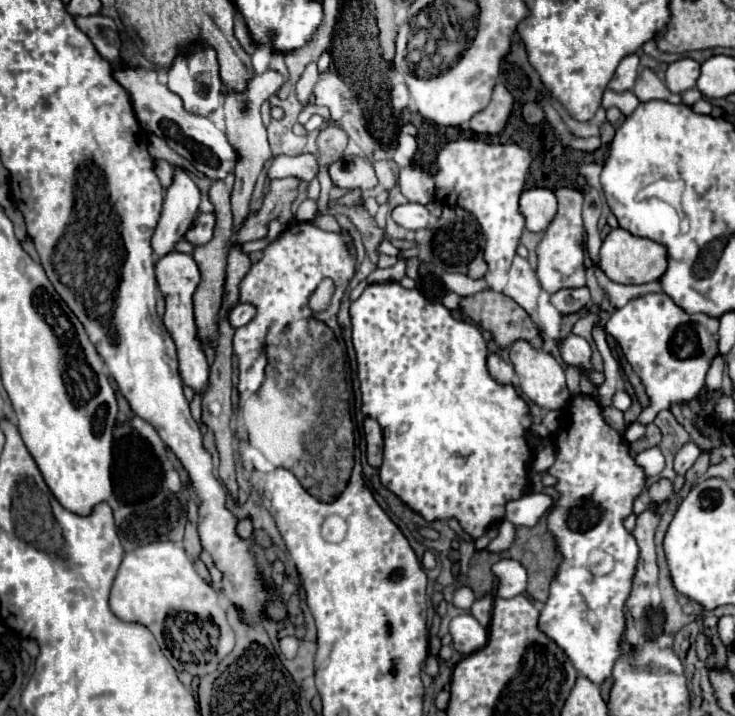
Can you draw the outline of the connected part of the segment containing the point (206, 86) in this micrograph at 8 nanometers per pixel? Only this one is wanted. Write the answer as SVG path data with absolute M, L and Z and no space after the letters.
M194 47L190 57L178 57L172 63L172 69L168 71L168 87L174 91L188 113L208 117L218 105L222 105L224 95L222 95L222 81L218 79L218 63L214 49L210 47Z

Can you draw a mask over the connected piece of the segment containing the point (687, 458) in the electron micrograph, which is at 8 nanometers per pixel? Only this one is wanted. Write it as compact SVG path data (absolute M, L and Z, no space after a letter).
M686 443L680 451L678 451L678 455L676 455L676 459L674 459L674 471L678 473L678 475L684 475L692 465L694 465L694 461L700 457L700 449L694 445L694 443Z

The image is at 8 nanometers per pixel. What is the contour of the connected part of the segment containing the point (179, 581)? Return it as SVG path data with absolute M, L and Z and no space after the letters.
M170 541L148 543L146 547L138 547L124 555L110 591L110 609L126 623L140 623L148 627L176 671L188 671L190 675L204 677L216 671L220 661L230 655L234 647L234 633L226 621L226 611L220 605L220 593L196 573L194 563L186 551Z

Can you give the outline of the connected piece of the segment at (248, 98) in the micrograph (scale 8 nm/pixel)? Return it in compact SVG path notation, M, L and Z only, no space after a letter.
M266 71L264 75L254 75L250 79L250 87L246 87L246 91L242 95L226 95L226 105L224 105L224 109L226 109L226 135L228 135L230 143L232 143L232 147L242 155L238 167L234 169L234 175L236 175L236 185L234 185L234 195L232 195L234 231L238 231L242 227L242 223L248 219L248 215L250 215L250 197L252 197L254 183L256 183L264 163L268 159L272 159L266 127L262 125L262 119L260 119L260 105L262 105L262 101L272 97L282 85L284 85L282 75L278 75L274 71Z

